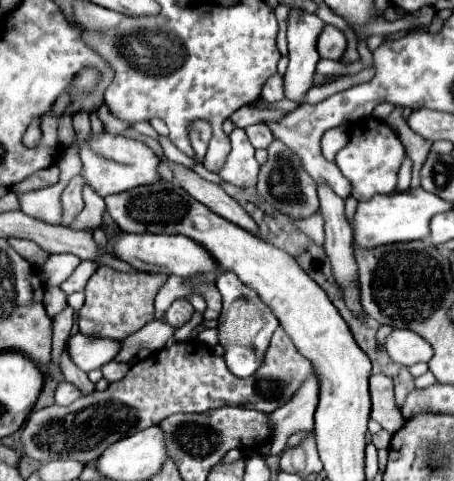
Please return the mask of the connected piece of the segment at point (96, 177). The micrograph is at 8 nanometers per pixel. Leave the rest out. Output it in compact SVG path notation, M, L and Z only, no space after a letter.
M100 133L96 139L90 137L88 141L80 145L80 159L84 165L82 173L86 173L86 181L102 197L120 193L126 189L134 189L138 185L150 185L160 179L160 173L158 173L160 159L154 155L154 151L146 143L136 139Z

